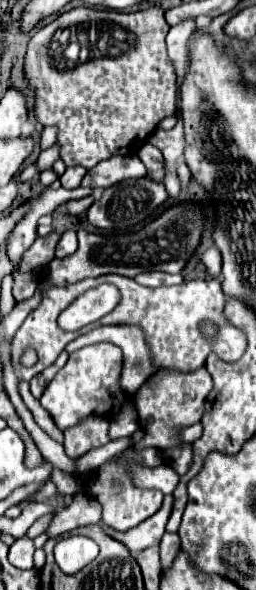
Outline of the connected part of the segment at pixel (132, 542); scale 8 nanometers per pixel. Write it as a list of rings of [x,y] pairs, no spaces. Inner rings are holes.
[[[166,495],[160,511],[156,511],[156,515],[152,515],[152,519],[146,519],[138,527],[126,531],[126,533],[116,533],[114,529],[110,529],[106,525],[102,525],[102,529],[110,537],[122,541],[130,549],[130,553],[136,555],[136,553],[160,543],[160,539],[162,539],[162,535],[166,531],[166,521],[170,517],[170,511],[172,511],[172,495]]]

